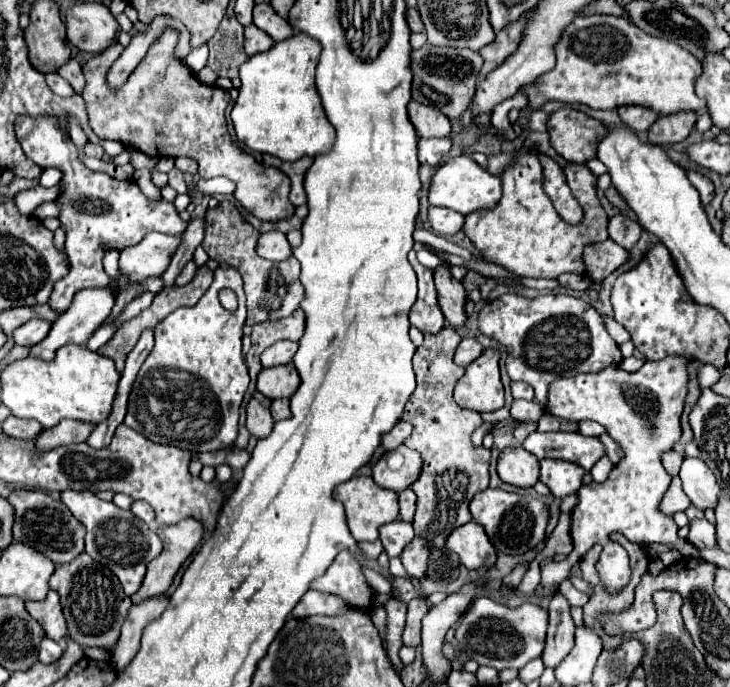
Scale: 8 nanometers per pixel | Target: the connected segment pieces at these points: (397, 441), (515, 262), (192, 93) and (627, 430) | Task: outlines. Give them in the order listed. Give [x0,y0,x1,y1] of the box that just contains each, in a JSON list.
[[383,421,413,451],[463,149,609,279],[81,27,295,221],[529,355,703,605]]

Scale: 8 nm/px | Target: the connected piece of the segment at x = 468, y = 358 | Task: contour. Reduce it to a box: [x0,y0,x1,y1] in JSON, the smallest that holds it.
[455,339,483,367]

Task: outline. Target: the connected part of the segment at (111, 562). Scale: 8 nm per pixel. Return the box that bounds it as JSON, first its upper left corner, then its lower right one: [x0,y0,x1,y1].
[61,491,161,595]

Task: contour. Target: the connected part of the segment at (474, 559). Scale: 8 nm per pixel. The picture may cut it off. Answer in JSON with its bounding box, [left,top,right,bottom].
[445,521,497,571]

